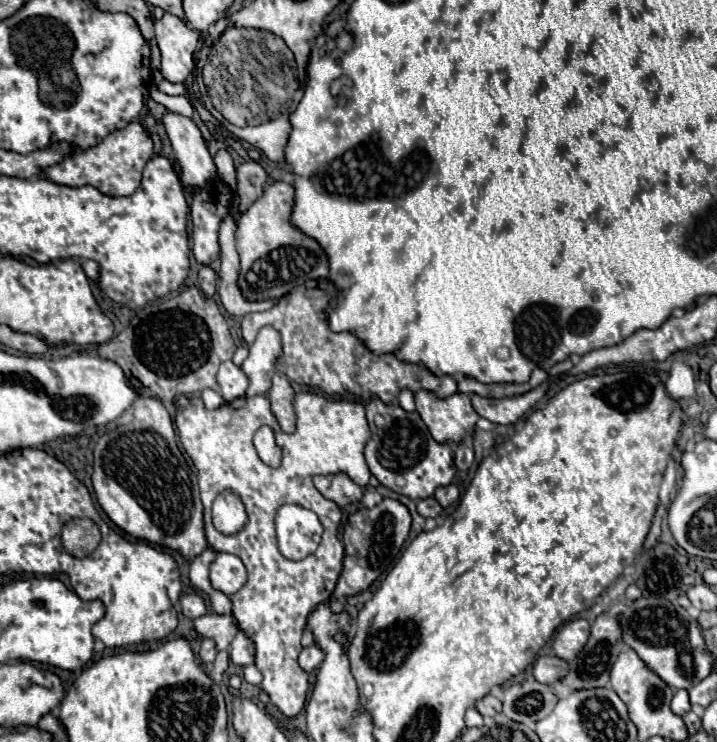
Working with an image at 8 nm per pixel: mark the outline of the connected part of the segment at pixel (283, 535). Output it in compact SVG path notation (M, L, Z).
M296 504L276 510L276 542L284 558L297 561L314 553L322 534L323 526L314 512Z

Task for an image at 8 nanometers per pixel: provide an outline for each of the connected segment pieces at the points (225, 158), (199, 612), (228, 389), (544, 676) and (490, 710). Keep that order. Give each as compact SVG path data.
M218 150L216 156L214 156L214 162L216 162L216 168L218 168L220 180L226 186L230 186L230 190L234 190L236 188L236 170L234 170L232 156L226 150Z
M198 594L180 596L178 606L180 606L182 614L184 614L184 616L188 616L188 618L192 618L192 620L196 620L196 618L200 618L200 616L204 616L204 614L208 612L204 598L202 598L202 596L198 596Z
M226 360L218 368L218 384L220 384L220 394L224 400L234 400L246 394L248 388L248 376L244 376L242 368L236 366L232 360Z
M540 656L534 662L532 672L538 682L556 684L556 682L560 682L560 676L564 676L564 672L568 672L568 664L556 656Z
M484 696L482 700L476 702L476 710L482 714L482 716L496 716L502 712L502 702L494 696Z

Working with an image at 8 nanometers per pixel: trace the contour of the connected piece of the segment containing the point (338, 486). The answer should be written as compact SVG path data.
M342 472L332 474L332 476L314 476L312 480L324 498L328 498L340 506L358 502L362 498L362 488L358 484L354 484Z

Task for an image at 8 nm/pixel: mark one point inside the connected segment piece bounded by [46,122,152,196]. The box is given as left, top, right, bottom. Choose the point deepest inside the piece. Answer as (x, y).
(115, 166)

